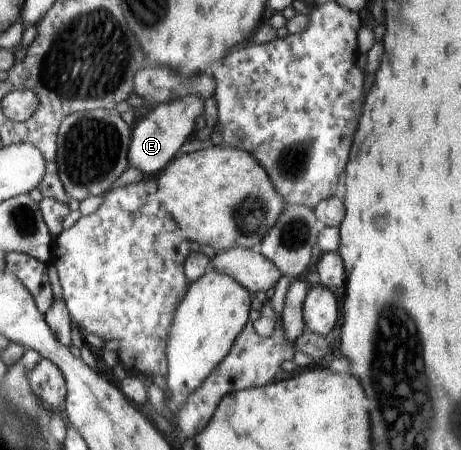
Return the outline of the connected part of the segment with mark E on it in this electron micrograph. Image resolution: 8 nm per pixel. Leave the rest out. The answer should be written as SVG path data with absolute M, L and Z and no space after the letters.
M198 95L179 96L176 101L168 101L155 106L144 119L138 121L131 130L128 152L129 167L136 167L145 177L156 177L176 157L178 149L192 135L196 119L203 115L204 99Z

